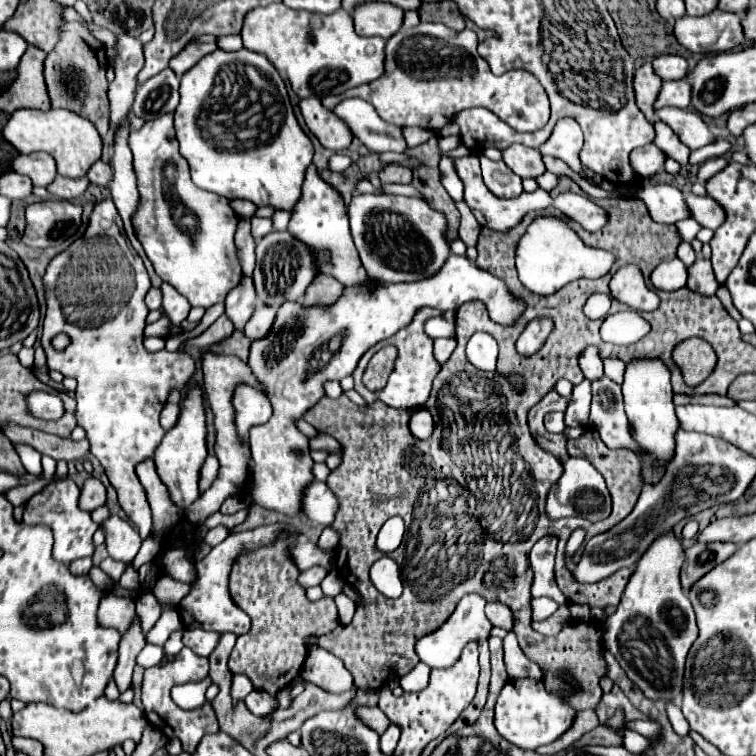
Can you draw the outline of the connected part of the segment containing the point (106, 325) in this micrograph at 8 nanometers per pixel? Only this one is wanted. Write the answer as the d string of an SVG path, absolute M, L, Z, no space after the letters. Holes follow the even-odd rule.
M111 198L95 204L87 230L81 238L77 238L69 248L57 254L43 276L45 288L45 302L47 312L43 320L43 336L41 346L47 354L49 370L57 370L63 376L75 378L77 384L77 424L85 428L89 440L89 452L101 462L105 468L113 488L119 494L119 504L131 522L139 528L141 538L151 536L151 508L145 500L145 488L141 486L135 464L153 456L155 448L159 446L165 430L159 426L159 412L167 402L171 388L183 388L189 384L195 372L195 360L183 352L169 352L166 349L151 353L143 346L143 328L145 328L145 294L151 288L147 270L139 254L131 248L129 238L123 232L123 222L117 214L117 208ZM59 332L65 332L71 338L67 350L57 352L51 346L51 338Z

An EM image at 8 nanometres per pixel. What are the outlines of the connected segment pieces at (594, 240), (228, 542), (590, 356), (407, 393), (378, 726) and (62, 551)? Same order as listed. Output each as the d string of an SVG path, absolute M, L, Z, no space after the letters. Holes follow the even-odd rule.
M593 198L593 202L597 206L601 206L603 210L607 210L609 220L595 234L577 232L577 236L581 236L581 240L589 246L607 246L603 250L609 250L609 252L613 252L613 256L617 256L617 264L613 264L615 270L623 264L629 264L629 262L643 264L643 276L649 284L649 276L651 276L653 268L657 264L661 264L663 260L673 258L673 252L677 252L677 244L681 242L681 234L679 234L677 226L667 226L667 224L653 222L647 208L645 208L645 202L641 202L639 198L617 198L617 200L597 200L597 198Z
M285 522L265 524L265 526L259 526L255 530L231 534L219 546L215 546L203 560L197 560L197 582L193 584L189 596L185 596L179 604L179 608L177 608L185 628L201 628L201 630L213 630L213 632L233 632L237 636L249 632L249 626L251 626L249 616L243 610L239 610L229 596L229 590L227 590L229 572L231 572L237 556L243 556L245 552L253 552L261 546L275 544L275 540L279 540L283 536L283 532L285 532L285 536L299 536L301 534L291 524L285 524Z
M589 346L589 348L581 354L579 366L581 366L581 370L583 370L583 374L585 374L585 378L587 378L589 382L595 382L595 380L599 380L599 378L603 376L603 360L599 358L595 346Z
M423 308L423 310L419 310L419 314L413 318L413 322L411 322L407 328L399 330L395 336L391 336L391 338L379 342L379 344L375 344L369 352L365 352L365 356L359 360L359 364L357 364L357 368L355 368L355 372L353 372L353 378L355 378L355 390L367 400L368 405L371 404L371 402L375 402L375 400L383 400L385 404L389 404L389 406L393 406L393 408L413 410L413 408L421 408L421 406L427 402L429 392L431 392L433 378L439 374L441 364L433 358L433 340L425 334L425 322L427 322L429 318L439 316L439 314L441 314L441 312L435 310L435 308ZM387 344L393 344L393 346L397 346L397 350L399 350L399 356L397 356L397 360L395 360L395 370L393 370L393 374L391 374L391 378L389 378L389 386L387 386L389 394L387 394L385 390L381 390L381 392L369 392L369 390L363 386L363 372L365 372L365 368L367 368L367 362L371 360L371 356L373 356L375 352L379 352L379 350L381 350L383 346L387 346Z
M363 708L361 710L361 720L365 720L367 724L371 724L371 728L377 730L379 734L383 734L387 730L387 726L391 724L389 718L379 708Z
M63 478L55 484L49 484L47 488L43 488L41 492L37 492L35 496L31 496L25 504L25 514L23 514L23 522L25 524L47 524L53 530L53 558L69 564L75 558L83 558L83 556L91 556L93 554L93 532L99 528L89 512L79 510L77 506L79 500L79 488L75 486L73 480Z

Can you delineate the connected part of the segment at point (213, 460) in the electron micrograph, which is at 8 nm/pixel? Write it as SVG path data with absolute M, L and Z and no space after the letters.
M212 454L208 455L201 470L199 480L199 491L202 495L213 483L219 471L219 462L217 457Z

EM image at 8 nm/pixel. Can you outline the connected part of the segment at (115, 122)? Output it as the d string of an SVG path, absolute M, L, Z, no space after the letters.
M119 36L115 50L107 50L107 58L115 62L115 80L109 86L109 110L111 110L111 132L127 120L137 90L137 74L143 68L141 42L131 36Z

